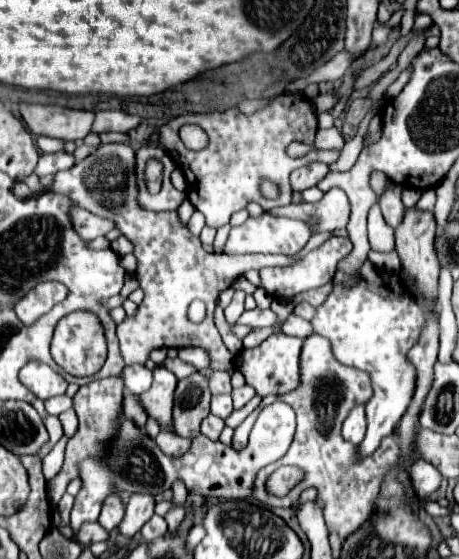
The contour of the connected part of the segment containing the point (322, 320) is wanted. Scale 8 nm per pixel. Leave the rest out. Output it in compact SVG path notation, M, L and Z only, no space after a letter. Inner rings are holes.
M365 260L353 274L343 270L335 272L333 290L315 310L311 326L331 342L331 350L341 364L353 366L371 376L373 396L365 404L367 434L359 446L359 454L369 456L379 448L381 438L393 432L413 398L417 370L407 354L417 344L425 326L423 308L413 294L409 294L409 288L397 274L383 272L375 268L371 260ZM349 280L353 280L351 286L347 286Z

